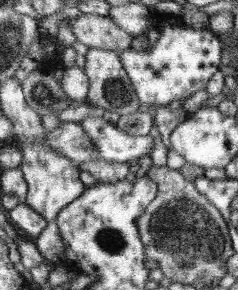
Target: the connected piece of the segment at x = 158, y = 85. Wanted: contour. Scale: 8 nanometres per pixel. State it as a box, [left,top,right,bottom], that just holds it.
[120,17,222,105]

